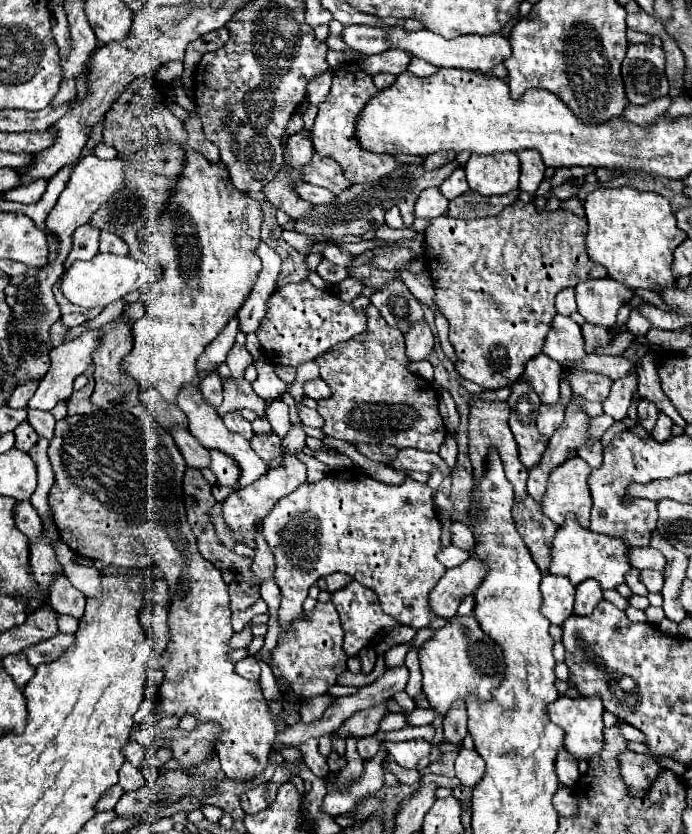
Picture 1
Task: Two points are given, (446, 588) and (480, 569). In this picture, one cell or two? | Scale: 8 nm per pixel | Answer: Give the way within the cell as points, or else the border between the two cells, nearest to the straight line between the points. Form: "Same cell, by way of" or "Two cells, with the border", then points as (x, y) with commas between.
Same cell, by way of (462, 575)

